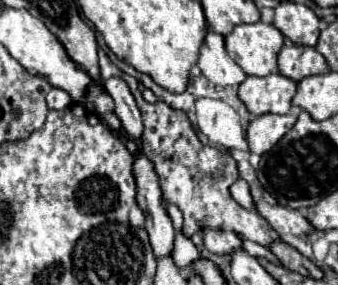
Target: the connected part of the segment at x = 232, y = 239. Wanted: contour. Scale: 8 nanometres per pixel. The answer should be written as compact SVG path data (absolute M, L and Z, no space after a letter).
M204 229L204 247L210 253L230 255L234 249L240 249L240 237L236 233L226 233L222 229Z

